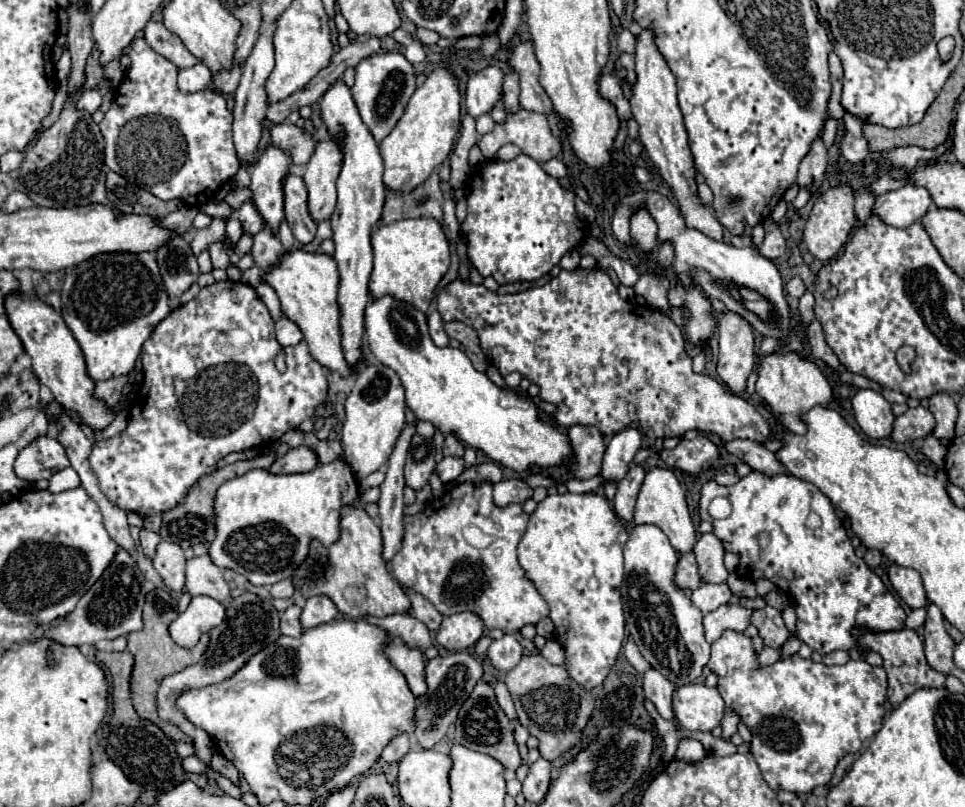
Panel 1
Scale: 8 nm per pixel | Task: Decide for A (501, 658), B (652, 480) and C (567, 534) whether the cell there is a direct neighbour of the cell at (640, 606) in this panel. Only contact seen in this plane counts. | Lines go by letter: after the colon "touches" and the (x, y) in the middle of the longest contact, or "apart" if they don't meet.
A: apart
B: touches (662, 533)
C: touches (622, 582)

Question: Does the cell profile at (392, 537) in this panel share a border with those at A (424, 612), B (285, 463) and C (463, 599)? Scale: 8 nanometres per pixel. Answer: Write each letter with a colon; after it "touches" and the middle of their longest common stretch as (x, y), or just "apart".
A: apart
B: apart
C: touches (400, 540)

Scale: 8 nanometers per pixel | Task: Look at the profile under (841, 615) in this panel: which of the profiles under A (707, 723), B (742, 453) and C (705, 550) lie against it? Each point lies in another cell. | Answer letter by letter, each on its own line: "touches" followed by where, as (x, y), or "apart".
A: apart
B: touches (768, 474)
C: touches (720, 540)

